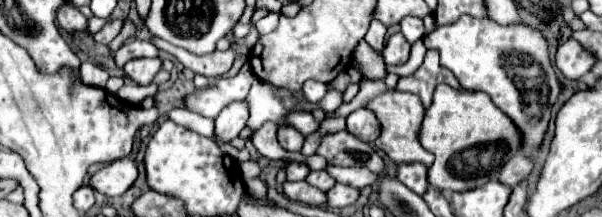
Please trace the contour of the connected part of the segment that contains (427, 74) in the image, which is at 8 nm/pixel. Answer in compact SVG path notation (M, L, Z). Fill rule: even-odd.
M428 50L426 58L424 58L424 64L412 76L400 78L396 88L402 90L402 92L412 92L412 94L420 96L424 108L428 108L432 104L432 92L440 82L444 82L452 88L460 88L460 82L456 80L456 76L448 68L440 66L438 52Z

